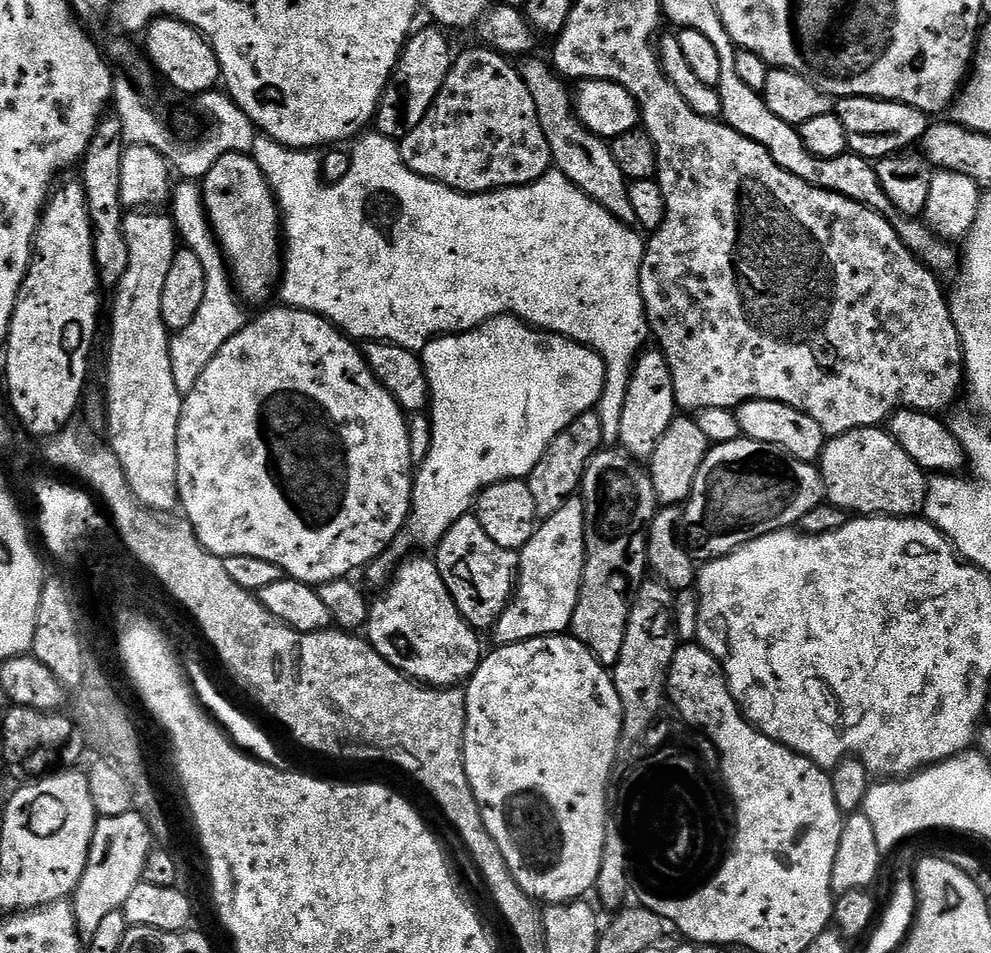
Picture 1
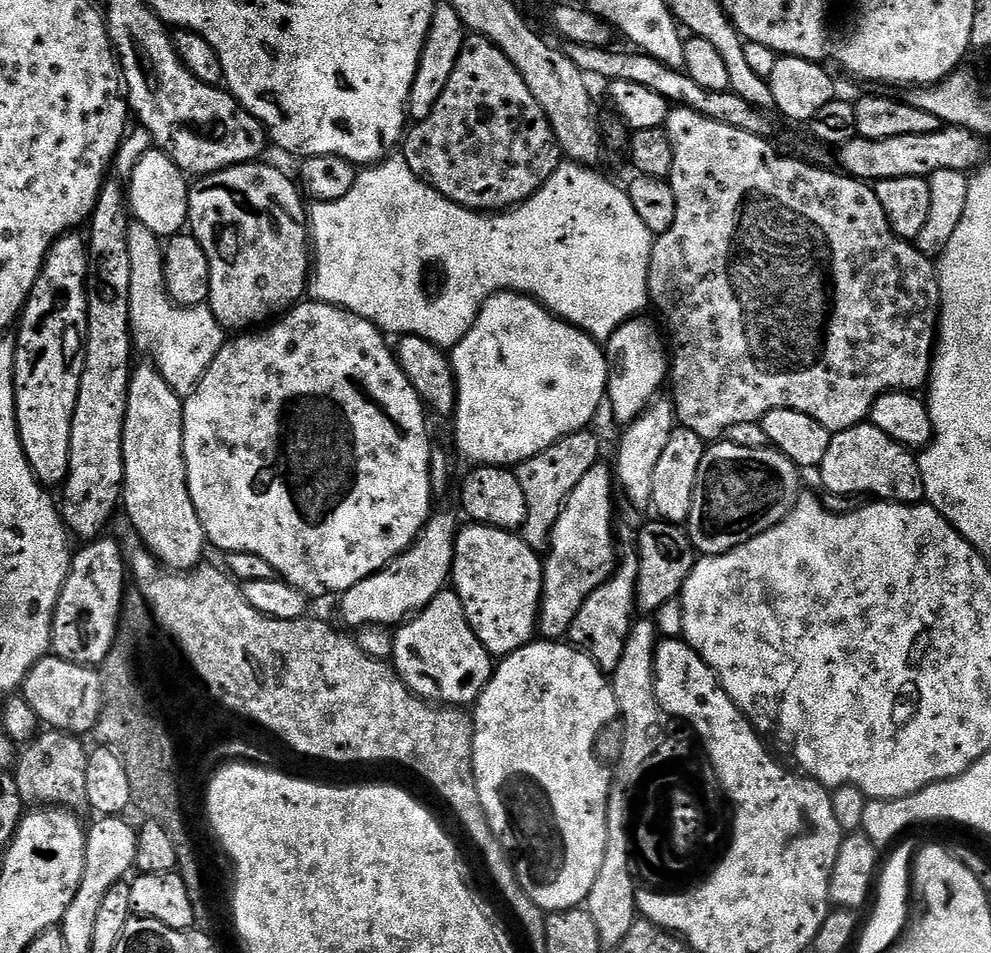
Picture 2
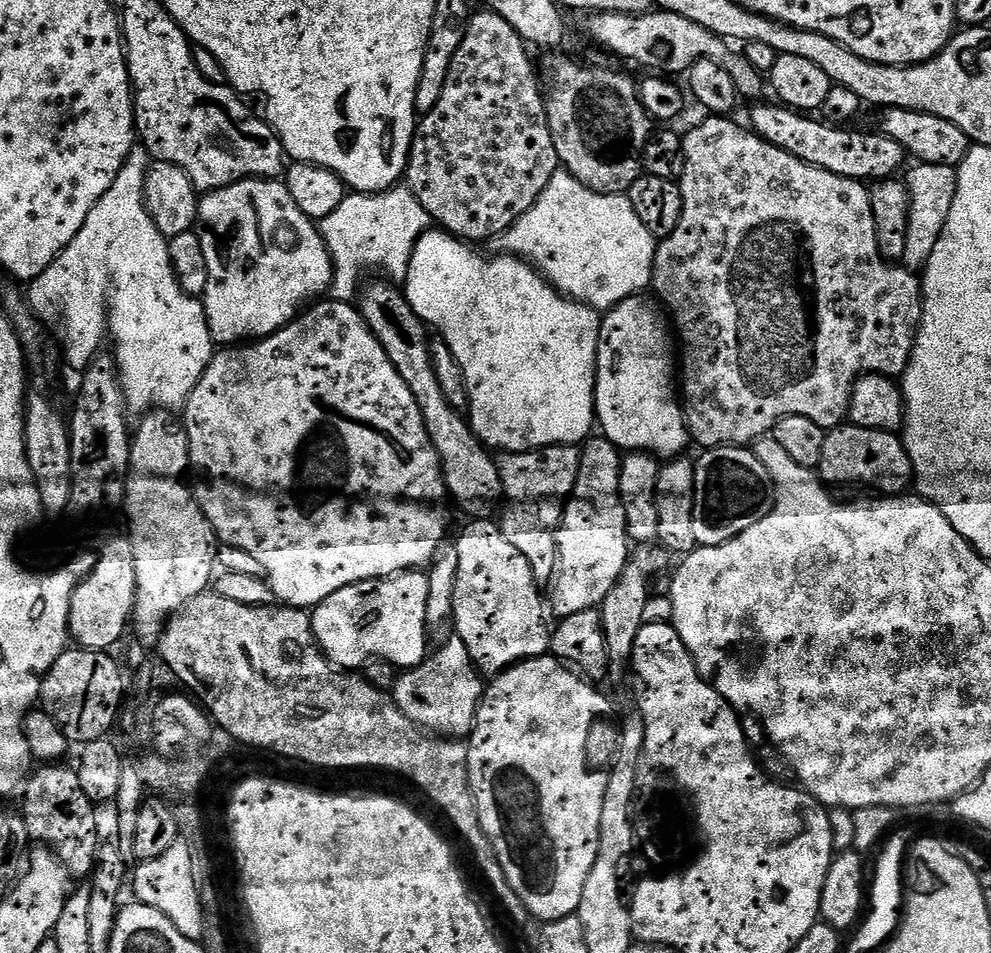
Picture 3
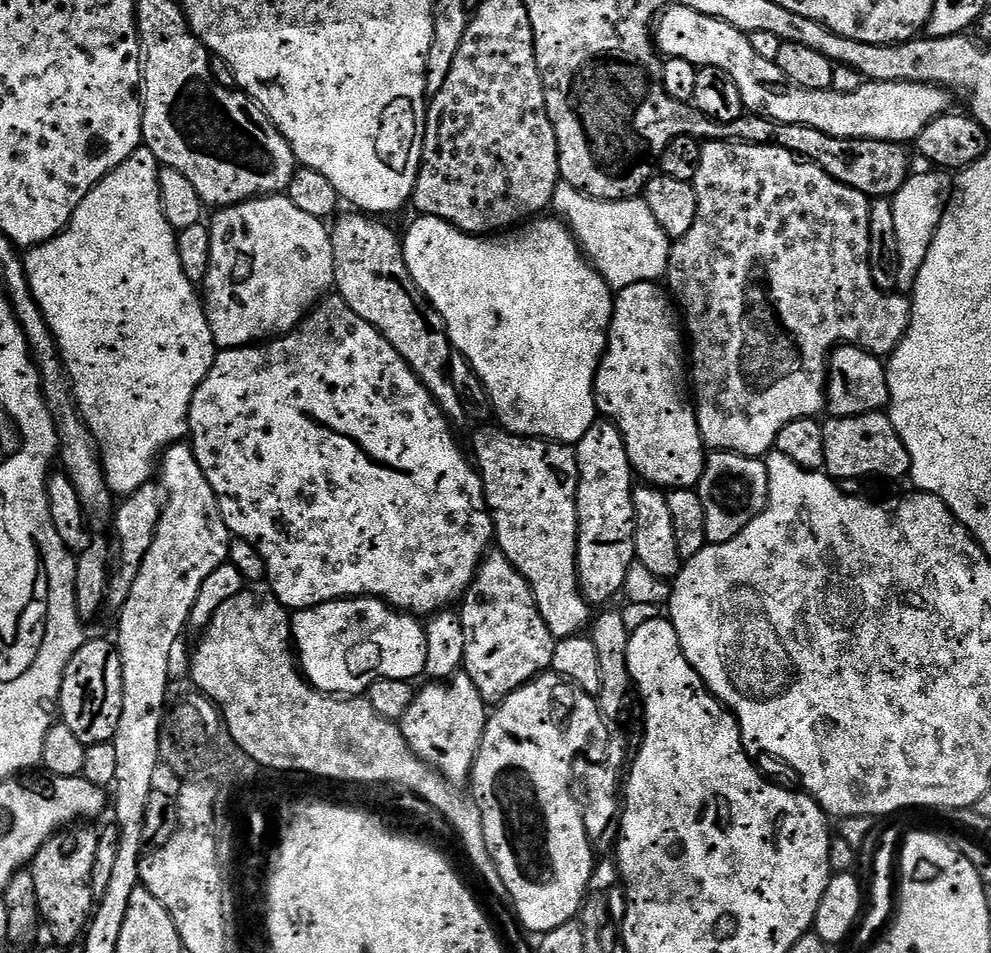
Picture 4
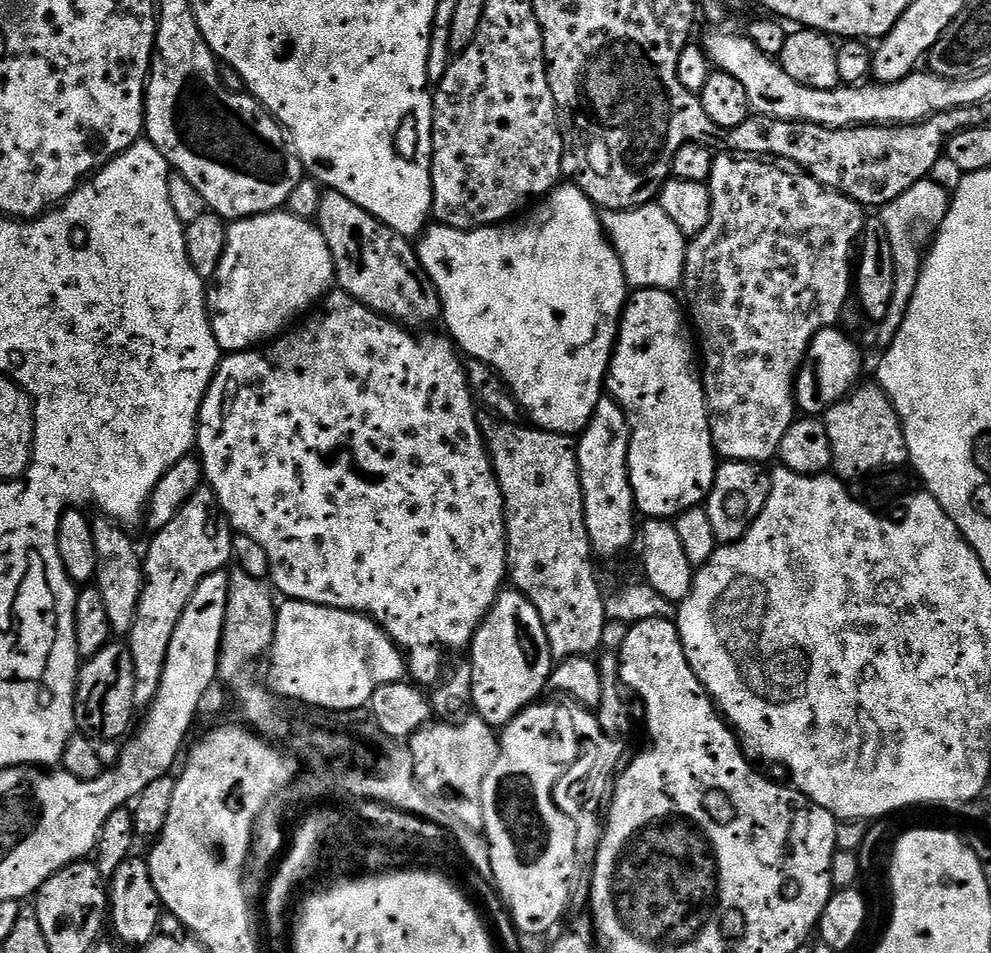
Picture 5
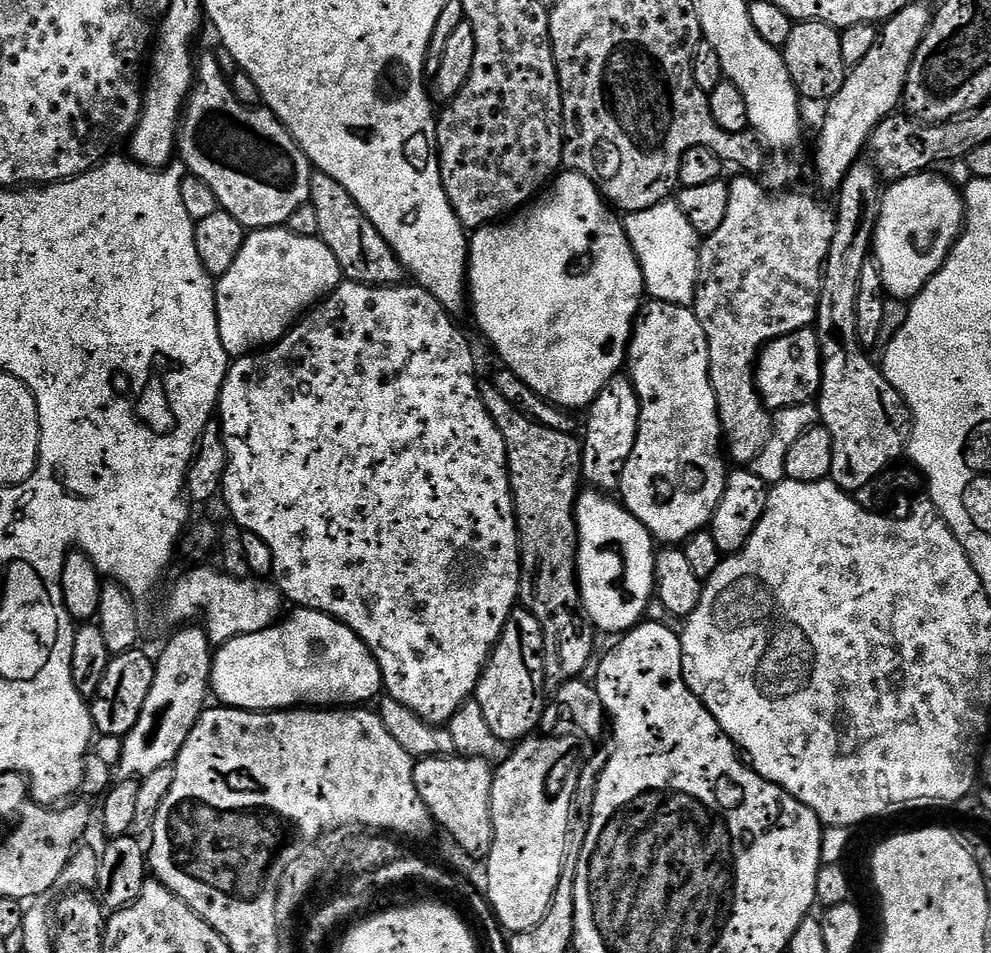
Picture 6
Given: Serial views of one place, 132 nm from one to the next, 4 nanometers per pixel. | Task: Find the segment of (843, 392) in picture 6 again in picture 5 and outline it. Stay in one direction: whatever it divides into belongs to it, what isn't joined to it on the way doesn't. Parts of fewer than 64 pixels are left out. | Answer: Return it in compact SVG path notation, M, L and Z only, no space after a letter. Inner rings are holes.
M879 383L863 384L853 388L822 417L830 434L831 471L845 482L879 473L887 469L884 468L887 464L909 463L904 428L900 425L900 419L889 402L888 395L882 391Z

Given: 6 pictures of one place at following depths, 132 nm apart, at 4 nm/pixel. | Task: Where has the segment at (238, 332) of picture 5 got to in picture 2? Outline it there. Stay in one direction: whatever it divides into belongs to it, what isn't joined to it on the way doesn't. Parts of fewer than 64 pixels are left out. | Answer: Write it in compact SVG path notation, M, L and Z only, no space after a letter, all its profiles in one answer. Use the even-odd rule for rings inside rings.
M253 162L250 164L236 164L233 168L224 168L221 172L212 172L208 176L202 176L191 181L188 190L188 228L190 235L206 250L206 262L210 262L210 294L208 295L208 307L211 308L216 321L225 330L252 330L263 320L271 321L281 314L289 311L305 295L308 287L308 273L310 271L310 233L306 223L306 200L302 195L297 181L292 180L280 168L271 168L265 162Z

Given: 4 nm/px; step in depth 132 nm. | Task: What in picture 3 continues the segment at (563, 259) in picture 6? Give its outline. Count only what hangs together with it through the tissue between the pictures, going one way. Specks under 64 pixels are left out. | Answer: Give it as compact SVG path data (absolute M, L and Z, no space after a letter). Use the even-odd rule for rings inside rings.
M425 234L420 237L420 243L414 246L412 267L406 277L406 295L412 302L412 307L420 315L425 325L440 327L439 335L452 347L458 366L462 366L462 374L468 387L468 411L466 419L472 425L472 433L489 449L506 452L528 452L531 448L549 448L555 444L583 445L593 435L596 419L596 351L600 341L601 313L586 304L569 300L567 296L556 291L549 281L540 275L527 260L511 254L496 254L493 260L487 260L475 252L473 245L461 242L451 234L432 236Z

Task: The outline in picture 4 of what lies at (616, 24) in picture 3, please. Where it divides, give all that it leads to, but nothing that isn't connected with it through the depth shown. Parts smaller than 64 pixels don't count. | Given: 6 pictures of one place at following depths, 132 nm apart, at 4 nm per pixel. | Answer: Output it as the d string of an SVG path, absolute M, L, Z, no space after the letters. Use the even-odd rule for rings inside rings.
M673 3L660 13L654 24L654 43L661 57L674 60L682 59L691 64L695 64L697 69L717 68L718 70L726 70L726 74L730 74L730 78L734 78L734 83L738 85L738 90L742 93L742 102L745 109L749 113L757 116L764 116L768 120L777 120L783 124L797 124L798 126L810 126L814 130L822 130L822 134L830 134L834 138L842 138L843 140L881 140L882 142L894 142L905 146L911 145L922 134L922 130L926 130L926 126L930 126L930 122L934 122L934 118L945 115L949 111L948 108L952 104L953 93L947 88L940 88L937 84L918 84L916 82L878 82L873 80L866 82L858 90L854 90L854 94L838 94L833 92L831 88L826 90L806 90L802 86L798 86L794 82L790 82L790 78L786 78L786 74L782 74L782 70L776 65L775 60L770 58L762 58L754 50L754 46L750 46L748 36L740 32L734 26L730 26L726 22L722 22L718 18L710 18L706 14L698 14L698 10L690 10L680 3Z

